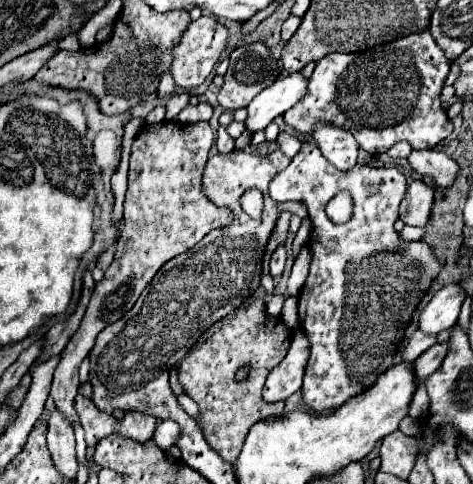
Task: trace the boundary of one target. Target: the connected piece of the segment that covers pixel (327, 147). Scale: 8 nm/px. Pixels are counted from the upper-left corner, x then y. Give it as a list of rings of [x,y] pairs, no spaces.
[[[316,125],[312,135],[322,151],[322,155],[338,169],[348,171],[356,165],[358,159],[358,143],[350,131],[334,127],[334,125]]]

